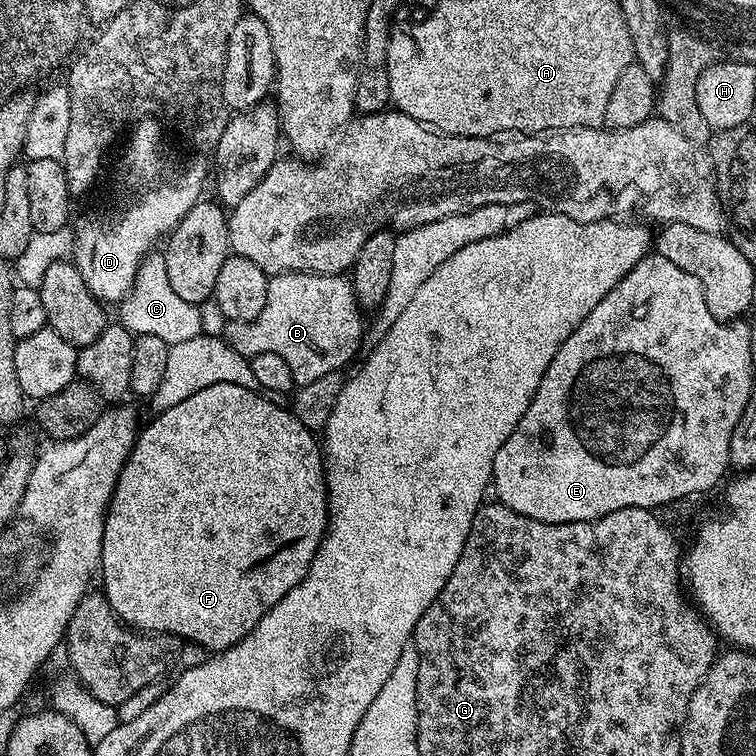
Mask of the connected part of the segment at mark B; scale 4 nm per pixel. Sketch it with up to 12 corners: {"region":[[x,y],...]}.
{"region":[[269,279],[262,314],[229,323],[247,358],[297,385],[341,371],[366,331],[351,279]]}

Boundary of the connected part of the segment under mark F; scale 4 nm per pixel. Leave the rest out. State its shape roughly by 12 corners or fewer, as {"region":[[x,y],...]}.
{"region":[[218,382],[139,429],[114,614],[242,642],[328,530],[317,437]]}

